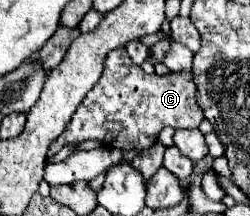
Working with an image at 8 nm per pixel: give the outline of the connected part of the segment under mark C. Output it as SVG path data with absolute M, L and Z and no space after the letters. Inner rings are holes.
M116 48L108 52L100 80L76 108L64 132L52 142L48 156L58 154L66 144L78 144L84 140L96 140L102 142L102 146L112 146L122 152L142 152L156 142L162 128L198 128L202 120L204 114L196 104L196 84L190 70L170 72L166 76L146 74L128 58L126 48Z

